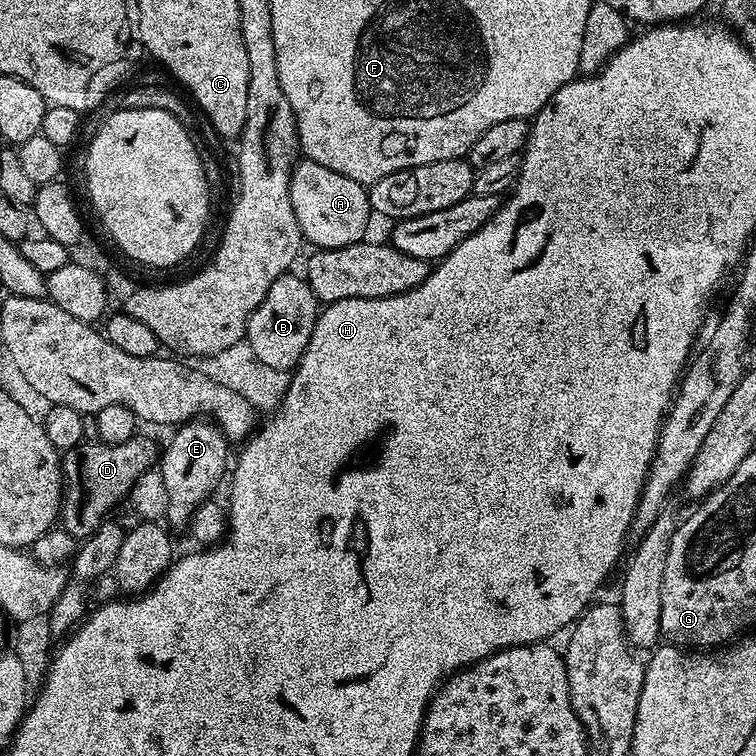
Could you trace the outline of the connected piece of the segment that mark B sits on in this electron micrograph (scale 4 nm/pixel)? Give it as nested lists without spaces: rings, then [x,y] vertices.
[[[289,274],[278,278],[274,286],[266,290],[266,298],[262,298],[262,302],[250,314],[246,343],[263,365],[291,373],[299,364],[306,346],[310,346],[316,317],[321,311],[314,290],[310,290],[308,281],[303,275]]]

